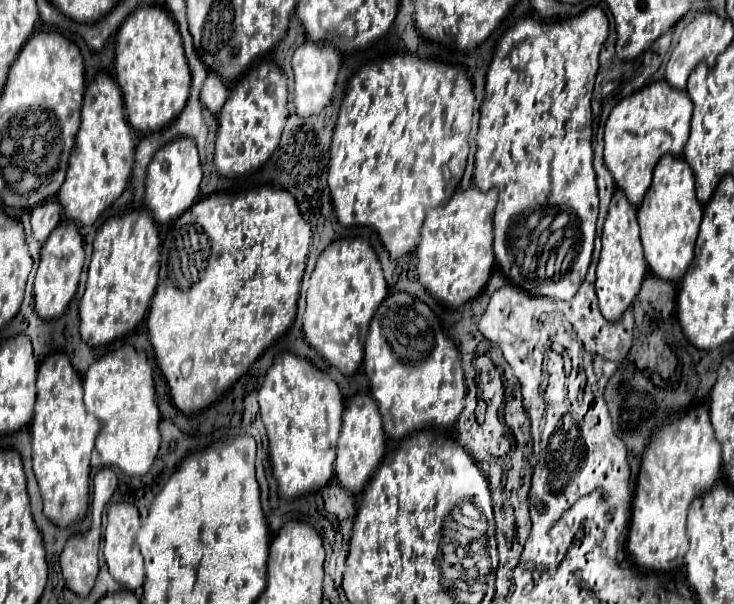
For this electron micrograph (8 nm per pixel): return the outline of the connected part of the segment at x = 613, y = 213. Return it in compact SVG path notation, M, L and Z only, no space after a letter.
M615 190L615 198L611 198L611 206L607 212L607 220L601 236L603 248L597 264L597 296L601 314L607 320L617 320L633 302L639 292L641 280L647 274L647 262L643 258L643 248L639 240L639 224L637 224L637 208L631 206L621 190Z

